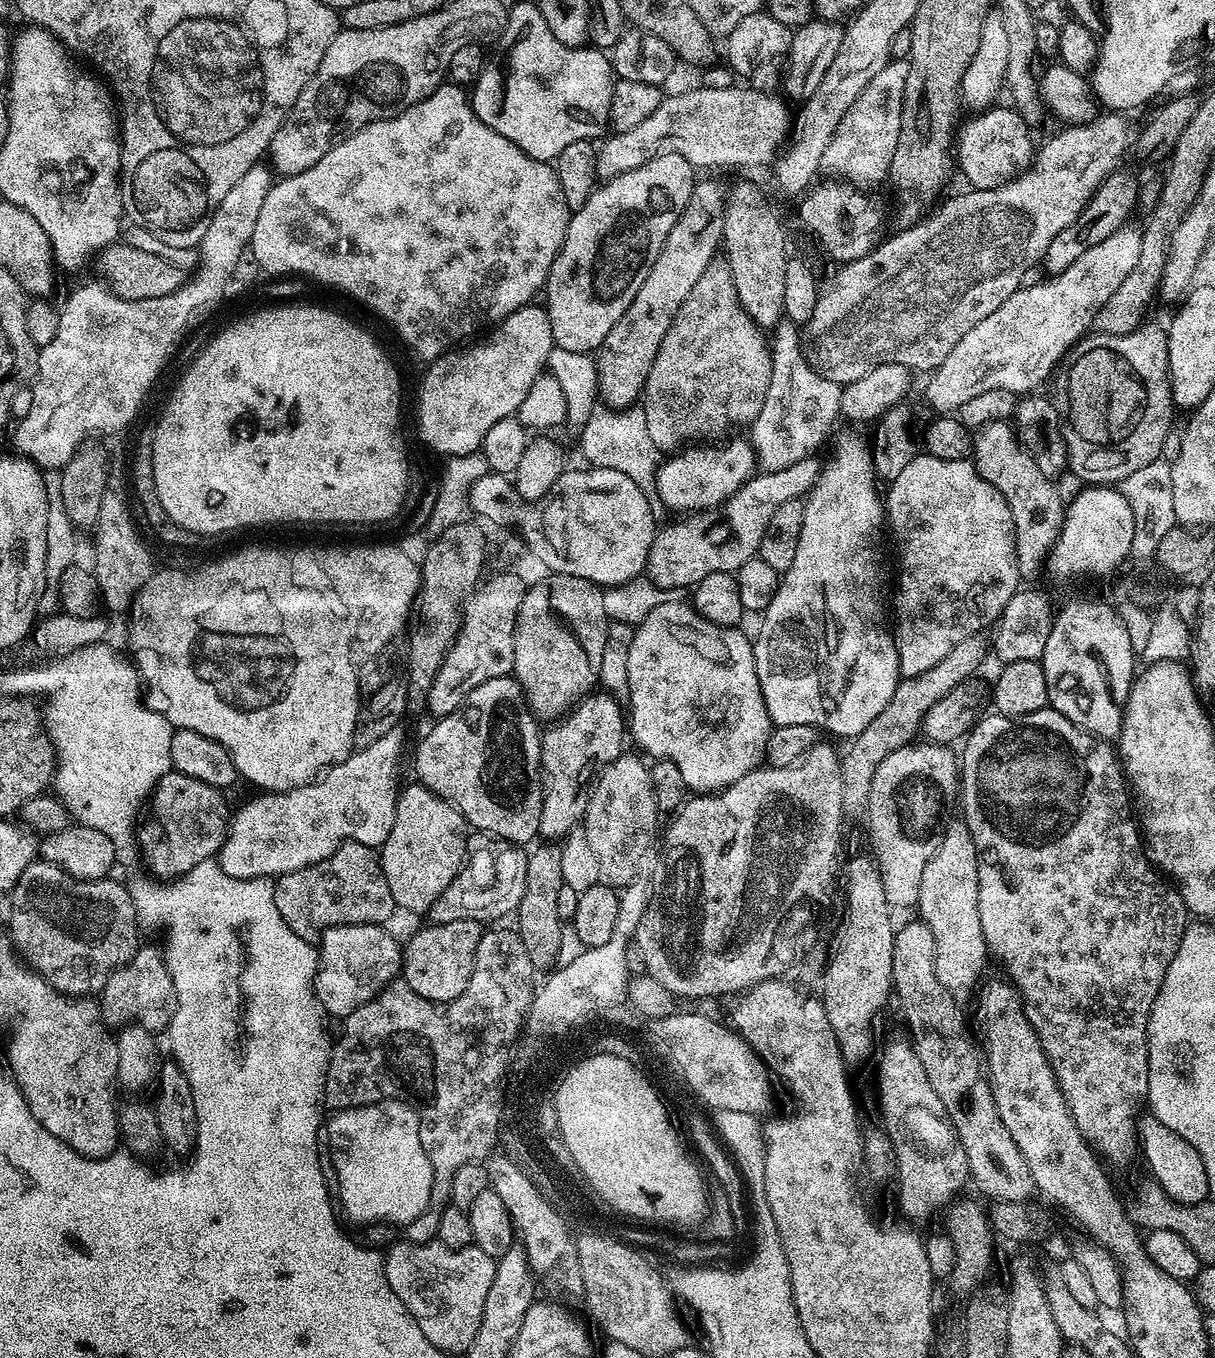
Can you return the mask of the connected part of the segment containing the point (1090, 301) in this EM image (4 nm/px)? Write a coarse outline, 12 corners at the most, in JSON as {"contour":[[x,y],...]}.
{"contour":[[1124,224],[1025,283],[927,377],[954,414],[985,390],[1032,394],[1142,254]]}

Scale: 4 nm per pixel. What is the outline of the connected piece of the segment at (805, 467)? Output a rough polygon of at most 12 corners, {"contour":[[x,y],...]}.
{"contour":[[813,454],[720,507],[663,525],[647,579],[688,590],[759,553],[774,510],[807,497]]}

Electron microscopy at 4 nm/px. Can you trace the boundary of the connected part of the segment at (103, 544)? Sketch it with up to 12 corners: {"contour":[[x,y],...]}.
{"contour":[[105,491],[90,571],[127,613],[154,571],[128,504]]}

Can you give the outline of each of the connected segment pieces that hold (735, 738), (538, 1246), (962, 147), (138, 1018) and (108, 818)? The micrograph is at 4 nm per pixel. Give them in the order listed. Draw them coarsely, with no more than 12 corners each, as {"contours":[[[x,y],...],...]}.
{"contours":[[[691,603],[635,625],[630,736],[685,789],[761,767],[753,641]],[[487,1161],[518,1244],[550,1291],[579,1297],[574,1232],[514,1161]],[[1015,107],[977,111],[955,133],[954,160],[990,190],[1034,159]],[[138,947],[110,974],[104,1022],[156,1030],[176,991],[165,953]],[[107,643],[12,673],[52,696],[54,792],[120,838],[172,771],[169,720]]]}

